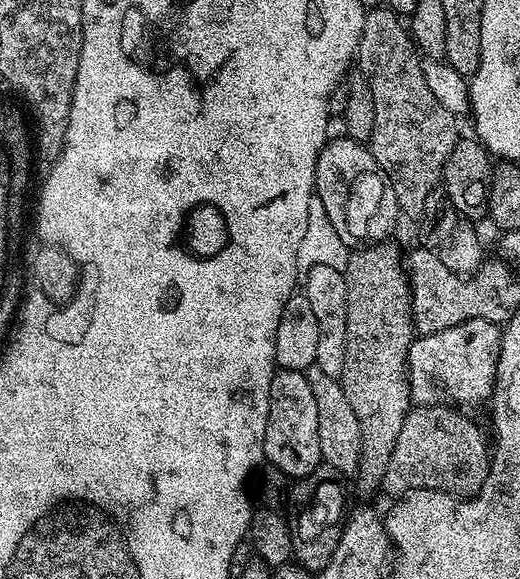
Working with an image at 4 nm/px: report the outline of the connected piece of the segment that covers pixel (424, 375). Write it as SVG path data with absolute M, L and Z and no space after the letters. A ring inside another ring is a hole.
M471 318L456 324L449 329L429 335L418 335L409 347L408 377L412 403L417 406L433 406L440 396L450 396L458 405L473 404L476 400L490 399L493 391L493 380L497 377L497 359L501 353L500 323L488 321L485 318Z

